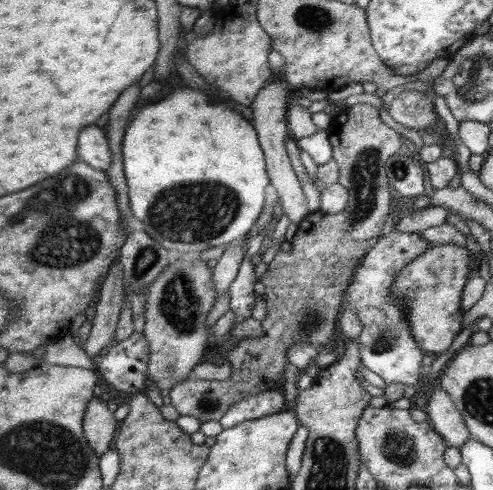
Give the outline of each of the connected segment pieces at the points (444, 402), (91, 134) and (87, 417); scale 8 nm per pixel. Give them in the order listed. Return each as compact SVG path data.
M434 390L424 411L428 414L428 421L433 429L444 438L447 446L460 449L464 442L472 438L464 419L456 411L450 395L444 390Z
M96 126L84 128L78 138L78 156L96 170L108 170L112 164L112 151L104 132L100 132Z
M94 396L85 411L82 428L88 446L101 457L110 449L116 434L116 420L102 399Z

